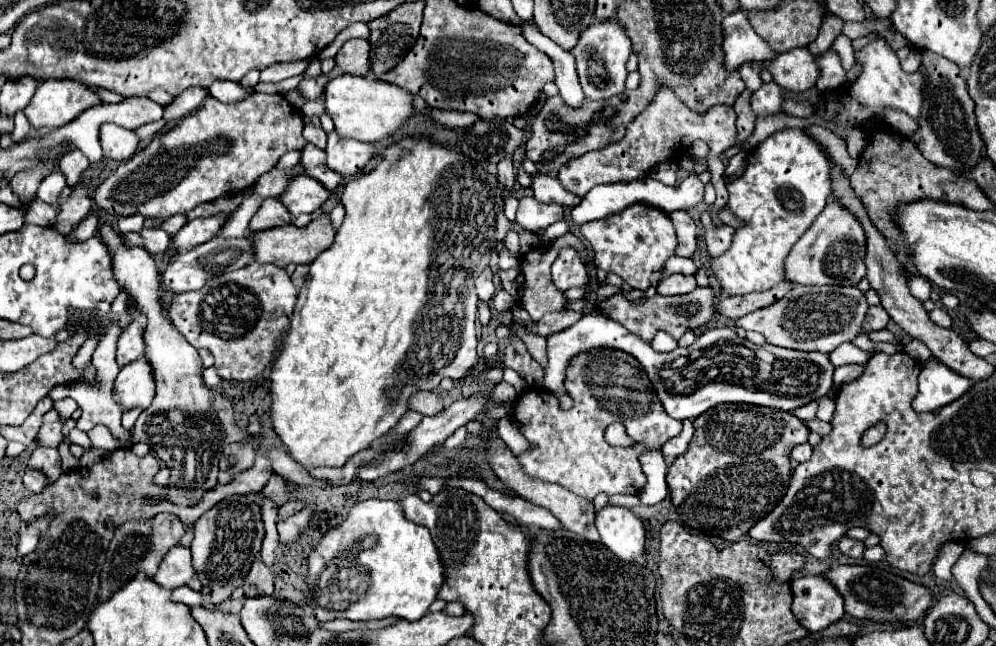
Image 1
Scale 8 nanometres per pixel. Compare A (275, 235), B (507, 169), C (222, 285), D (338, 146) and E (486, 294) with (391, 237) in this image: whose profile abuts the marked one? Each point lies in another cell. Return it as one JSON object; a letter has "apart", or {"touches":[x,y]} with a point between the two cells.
{"A":{"touches":[325,249]},"B":{"touches":[497,179]},"C":{"touches":[291,316]},"D":{"touches":[355,175]},"E":{"touches":[474,282]}}

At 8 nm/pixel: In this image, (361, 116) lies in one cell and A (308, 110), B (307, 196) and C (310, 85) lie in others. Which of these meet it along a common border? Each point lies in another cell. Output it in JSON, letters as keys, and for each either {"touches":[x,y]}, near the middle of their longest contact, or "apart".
{"A":{"touches":[324,104]},"B":"apart","C":{"touches":[325,86]}}

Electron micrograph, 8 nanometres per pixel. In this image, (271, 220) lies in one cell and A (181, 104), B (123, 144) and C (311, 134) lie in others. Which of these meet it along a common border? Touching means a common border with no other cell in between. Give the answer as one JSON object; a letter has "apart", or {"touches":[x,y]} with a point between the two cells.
{"A":"apart","B":"apart","C":"apart"}

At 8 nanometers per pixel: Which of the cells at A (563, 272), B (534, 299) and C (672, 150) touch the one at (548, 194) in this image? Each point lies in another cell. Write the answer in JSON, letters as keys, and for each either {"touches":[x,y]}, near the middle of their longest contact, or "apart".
{"A":"apart","B":"apart","C":{"touches":[566,189]}}

